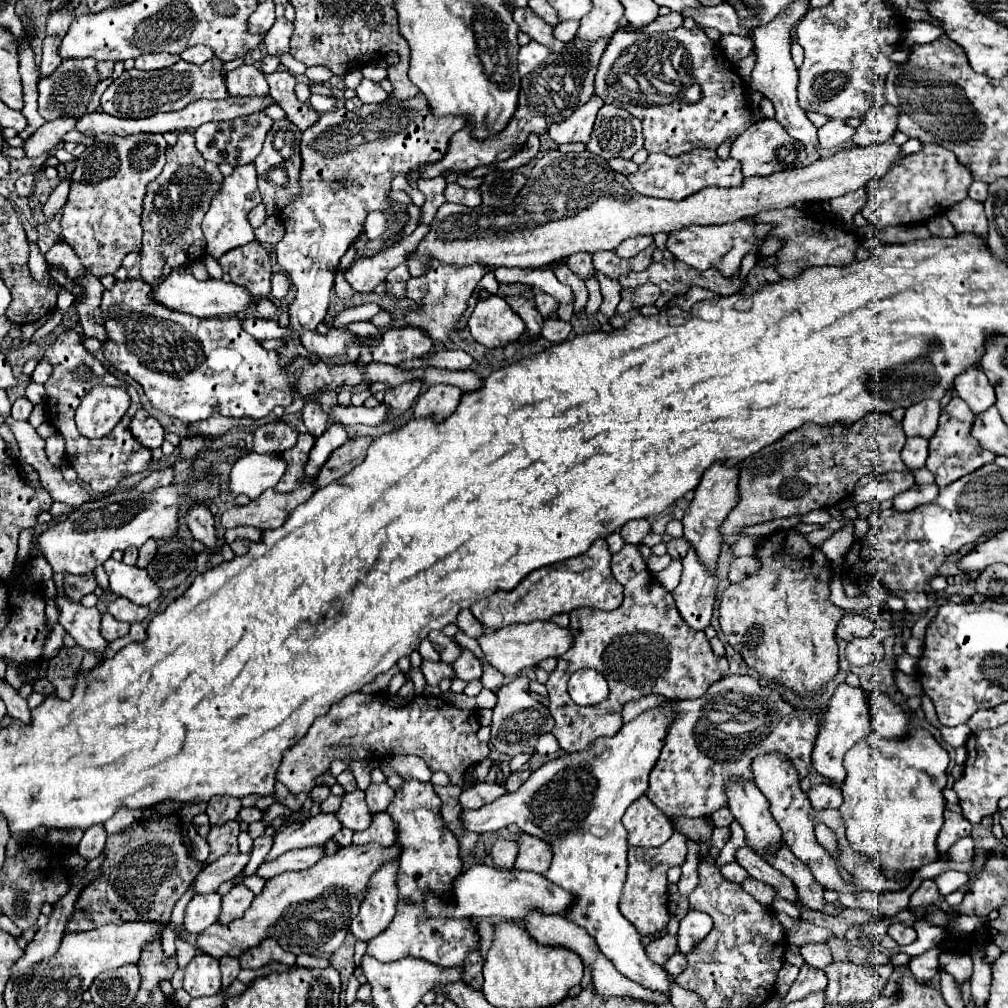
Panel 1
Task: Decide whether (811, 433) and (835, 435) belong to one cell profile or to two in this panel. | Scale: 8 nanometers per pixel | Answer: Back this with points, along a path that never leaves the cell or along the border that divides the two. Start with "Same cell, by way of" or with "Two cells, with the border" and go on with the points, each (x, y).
Same cell, by way of (824, 432)

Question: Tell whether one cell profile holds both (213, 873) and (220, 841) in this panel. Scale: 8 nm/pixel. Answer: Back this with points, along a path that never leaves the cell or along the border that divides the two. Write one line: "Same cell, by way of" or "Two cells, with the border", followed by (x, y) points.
Two cells, with the border (209, 861), (213, 862), (217, 859), (220, 859), (221, 857), (224, 857), (225, 855), (240, 853)

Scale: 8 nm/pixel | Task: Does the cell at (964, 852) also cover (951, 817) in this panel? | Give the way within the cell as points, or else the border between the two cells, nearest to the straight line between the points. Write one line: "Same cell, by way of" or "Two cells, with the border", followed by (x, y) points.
Two cells, with the border (945, 855), (946, 852), (958, 840), (971, 836)

